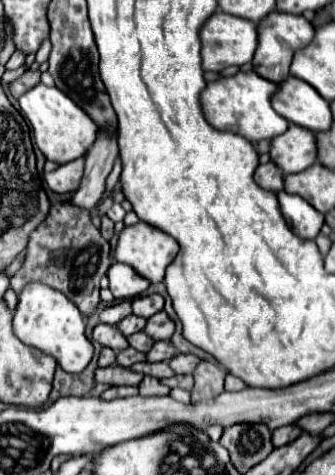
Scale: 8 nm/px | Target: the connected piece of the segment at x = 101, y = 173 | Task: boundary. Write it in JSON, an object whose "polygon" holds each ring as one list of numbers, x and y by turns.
{"polygon":[[100,134,100,138,96,138,96,144,92,144,92,148,86,154,84,176,82,176,78,190,72,196,74,206,78,206,86,212,90,212,92,208,98,206,98,202,102,200,102,194,104,194,106,176,110,174,116,158,118,158,116,134,114,136]]}

